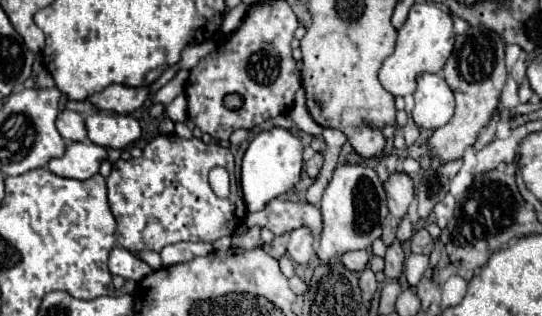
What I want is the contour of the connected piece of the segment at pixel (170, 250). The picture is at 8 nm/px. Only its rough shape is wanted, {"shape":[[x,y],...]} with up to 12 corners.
{"shape":[[175,243],[161,249],[163,265],[209,255],[211,243]]}

